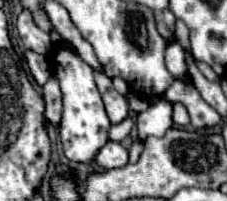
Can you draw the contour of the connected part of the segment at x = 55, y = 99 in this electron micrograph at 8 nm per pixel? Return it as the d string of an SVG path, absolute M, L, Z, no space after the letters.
M51 77L43 87L45 97L45 121L51 125L59 125L61 121L61 91L55 77Z

